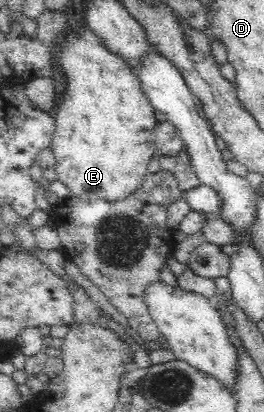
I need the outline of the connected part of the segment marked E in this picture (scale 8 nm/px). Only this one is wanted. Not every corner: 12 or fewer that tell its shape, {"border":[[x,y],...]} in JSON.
{"border":[[87,27],[67,35],[50,149],[70,195],[143,183],[156,111]]}

